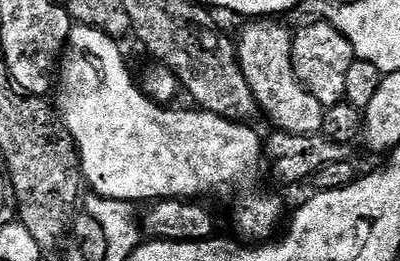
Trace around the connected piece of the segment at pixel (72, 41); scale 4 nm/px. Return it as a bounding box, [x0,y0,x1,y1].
[54,24,285,242]

